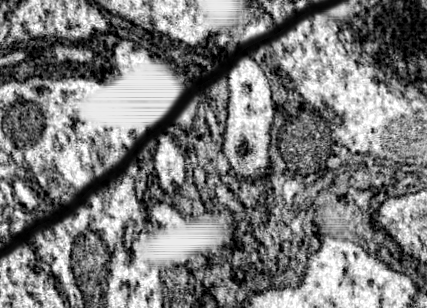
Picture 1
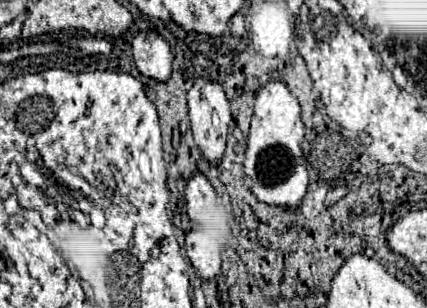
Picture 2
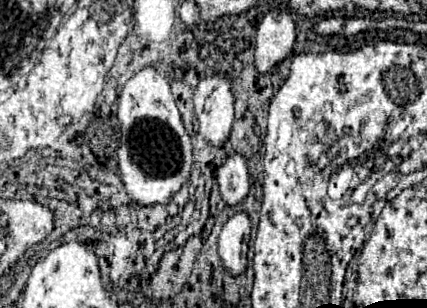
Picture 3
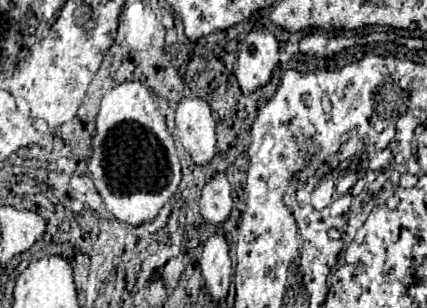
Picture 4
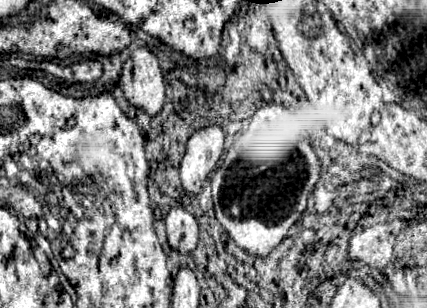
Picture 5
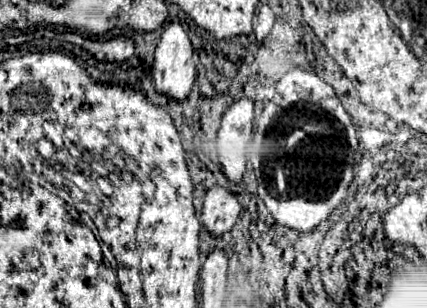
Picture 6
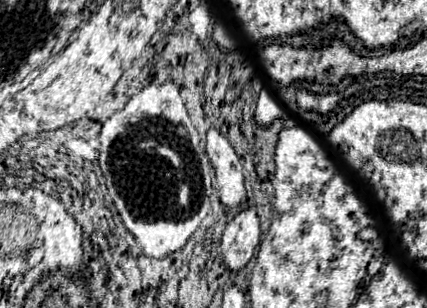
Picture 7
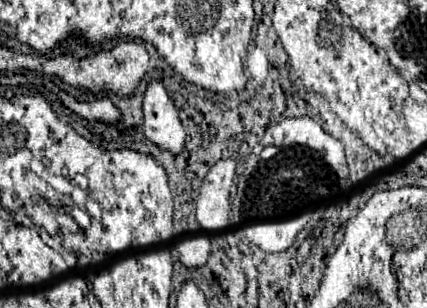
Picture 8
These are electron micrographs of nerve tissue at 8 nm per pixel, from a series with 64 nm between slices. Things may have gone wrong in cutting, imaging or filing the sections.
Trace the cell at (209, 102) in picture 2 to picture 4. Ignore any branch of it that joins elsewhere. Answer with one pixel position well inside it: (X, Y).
(196, 128)

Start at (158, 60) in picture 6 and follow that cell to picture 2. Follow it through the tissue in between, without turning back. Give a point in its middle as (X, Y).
(153, 59)

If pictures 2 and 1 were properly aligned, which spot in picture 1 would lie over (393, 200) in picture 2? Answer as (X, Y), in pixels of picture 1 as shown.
(367, 187)

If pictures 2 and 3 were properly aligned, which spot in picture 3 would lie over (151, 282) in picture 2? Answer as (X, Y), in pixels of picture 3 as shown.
(290, 264)

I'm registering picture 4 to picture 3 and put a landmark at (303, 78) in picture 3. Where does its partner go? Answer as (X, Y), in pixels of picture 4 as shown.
(287, 89)

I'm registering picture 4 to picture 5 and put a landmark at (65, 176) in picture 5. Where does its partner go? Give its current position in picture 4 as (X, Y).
(332, 162)

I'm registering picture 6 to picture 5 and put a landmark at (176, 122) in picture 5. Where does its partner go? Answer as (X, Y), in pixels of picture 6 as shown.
(205, 96)

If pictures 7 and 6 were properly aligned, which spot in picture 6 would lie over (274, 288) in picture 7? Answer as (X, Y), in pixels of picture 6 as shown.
(177, 266)

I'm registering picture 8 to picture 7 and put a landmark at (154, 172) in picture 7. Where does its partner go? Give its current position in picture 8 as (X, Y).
(292, 196)

